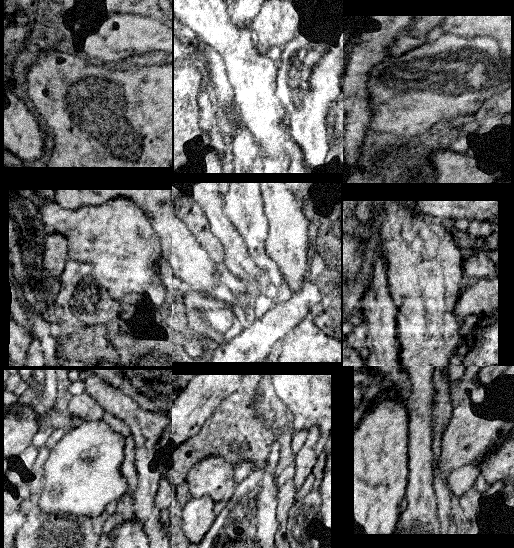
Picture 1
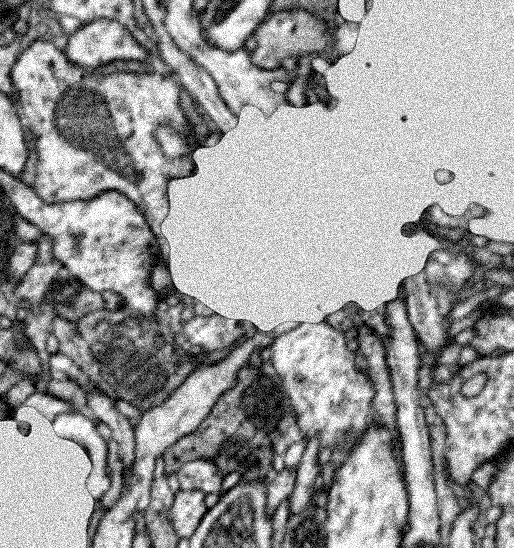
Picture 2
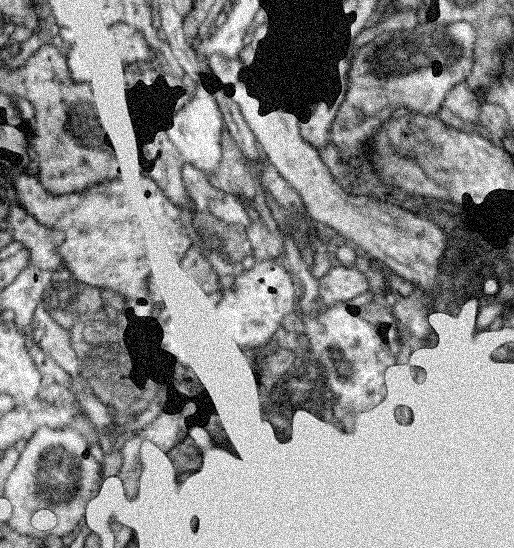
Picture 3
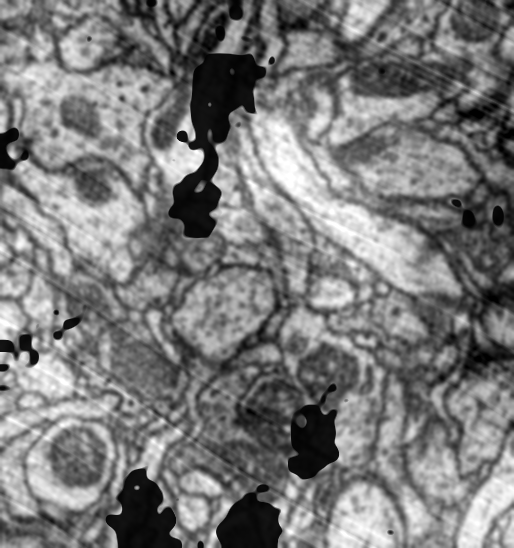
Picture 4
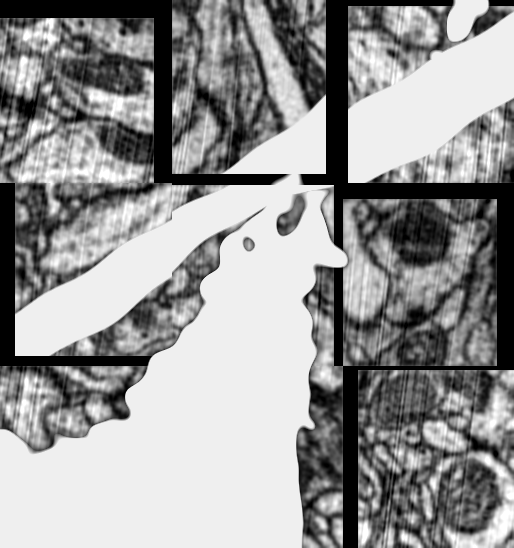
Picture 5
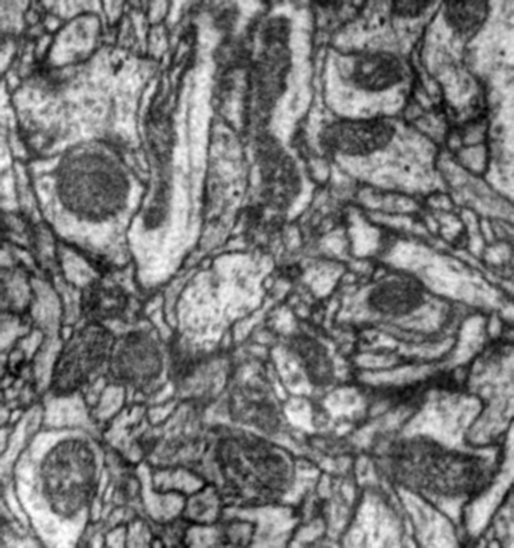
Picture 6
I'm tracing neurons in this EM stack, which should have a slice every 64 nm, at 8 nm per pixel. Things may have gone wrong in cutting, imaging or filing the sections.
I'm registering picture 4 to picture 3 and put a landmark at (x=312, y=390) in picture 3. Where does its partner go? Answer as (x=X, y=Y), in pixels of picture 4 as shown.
(x=283, y=410)

